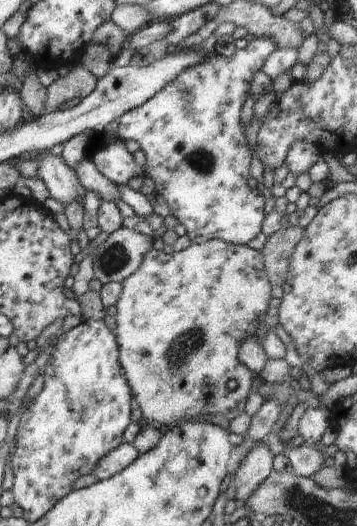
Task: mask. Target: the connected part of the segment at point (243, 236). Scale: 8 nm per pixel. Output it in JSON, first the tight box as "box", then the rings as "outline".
{"box":[103,38,276,246],"outline":[[[257,38],[247,47],[237,50],[231,57],[215,56],[206,62],[184,69],[179,77],[163,86],[142,106],[129,110],[107,125],[103,136],[116,135],[122,141],[133,139],[140,145],[146,157],[145,176],[155,183],[155,194],[161,195],[183,227],[193,244],[209,240],[223,240],[230,244],[247,246],[261,233],[265,219],[265,199],[257,188],[247,184],[250,177],[251,151],[241,128],[241,109],[247,99],[253,75],[262,69],[268,55],[276,45],[269,38]]]}

